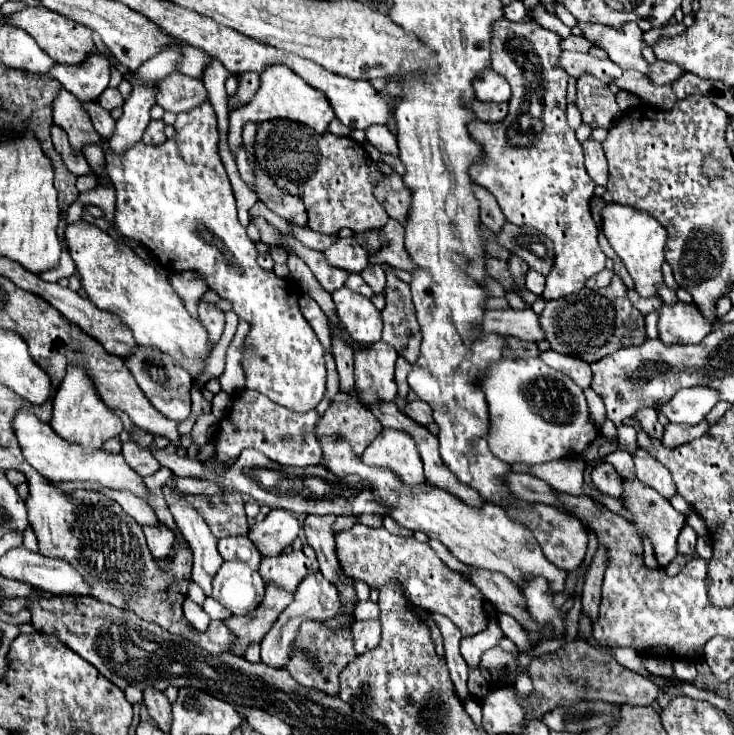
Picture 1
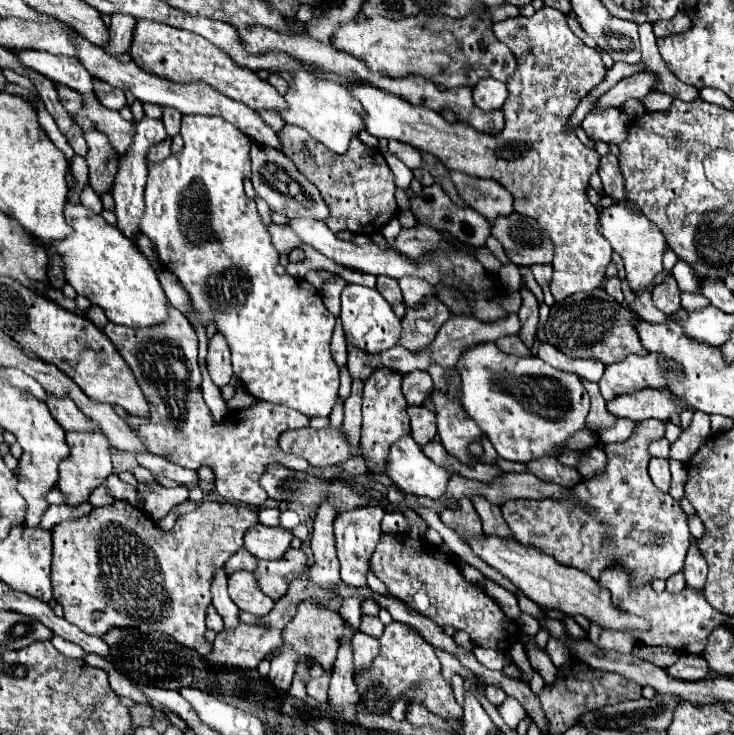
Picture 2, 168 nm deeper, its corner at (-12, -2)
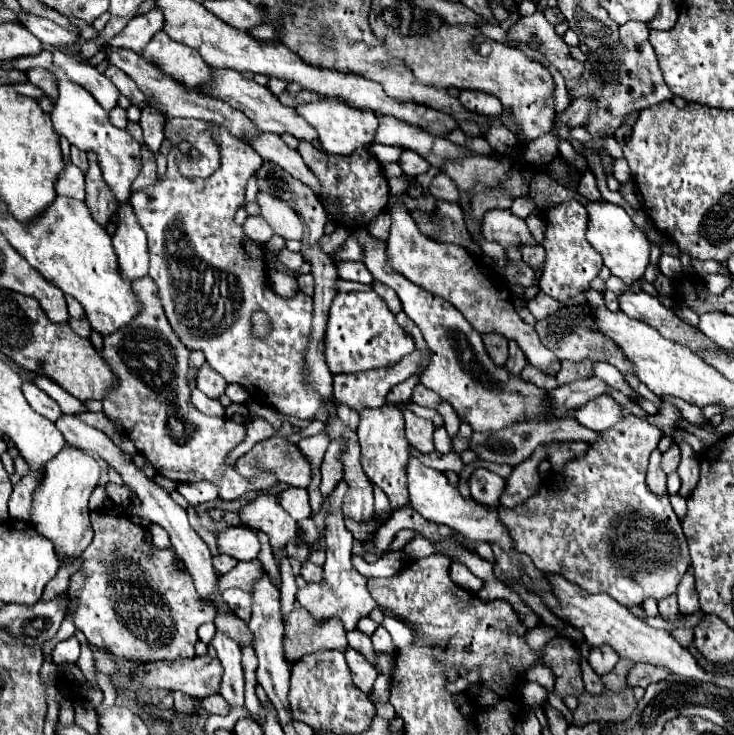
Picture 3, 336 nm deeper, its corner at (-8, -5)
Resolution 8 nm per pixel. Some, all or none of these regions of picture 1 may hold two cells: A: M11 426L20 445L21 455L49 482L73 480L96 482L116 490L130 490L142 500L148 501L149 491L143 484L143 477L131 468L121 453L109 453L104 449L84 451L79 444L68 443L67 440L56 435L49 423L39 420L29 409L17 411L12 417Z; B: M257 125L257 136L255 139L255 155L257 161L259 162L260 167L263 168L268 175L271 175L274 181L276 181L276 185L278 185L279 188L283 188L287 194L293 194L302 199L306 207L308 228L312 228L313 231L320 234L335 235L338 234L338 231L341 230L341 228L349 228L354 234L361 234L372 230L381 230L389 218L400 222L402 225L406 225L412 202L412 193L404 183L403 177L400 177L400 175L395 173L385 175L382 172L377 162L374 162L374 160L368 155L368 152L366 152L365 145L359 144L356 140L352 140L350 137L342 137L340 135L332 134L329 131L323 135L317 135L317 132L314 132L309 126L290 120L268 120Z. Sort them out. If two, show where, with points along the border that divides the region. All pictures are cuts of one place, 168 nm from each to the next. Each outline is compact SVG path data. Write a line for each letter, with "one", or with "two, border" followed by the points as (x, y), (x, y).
A: one
B: two, border (384, 174), (374, 187), (374, 195), (389, 217)

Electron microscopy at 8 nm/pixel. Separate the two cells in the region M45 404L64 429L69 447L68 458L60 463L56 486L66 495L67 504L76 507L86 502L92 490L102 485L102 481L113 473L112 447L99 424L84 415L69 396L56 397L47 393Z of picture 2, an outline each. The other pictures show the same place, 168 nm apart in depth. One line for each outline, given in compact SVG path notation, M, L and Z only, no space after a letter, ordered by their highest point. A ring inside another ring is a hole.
M47 393L45 404L64 431L85 431L93 428L93 421L82 413L69 396L56 397Z
M93 422L93 428L85 431L65 431L69 456L60 463L56 486L66 495L67 504L76 507L86 502L92 490L102 485L102 481L113 473L112 447L103 430Z

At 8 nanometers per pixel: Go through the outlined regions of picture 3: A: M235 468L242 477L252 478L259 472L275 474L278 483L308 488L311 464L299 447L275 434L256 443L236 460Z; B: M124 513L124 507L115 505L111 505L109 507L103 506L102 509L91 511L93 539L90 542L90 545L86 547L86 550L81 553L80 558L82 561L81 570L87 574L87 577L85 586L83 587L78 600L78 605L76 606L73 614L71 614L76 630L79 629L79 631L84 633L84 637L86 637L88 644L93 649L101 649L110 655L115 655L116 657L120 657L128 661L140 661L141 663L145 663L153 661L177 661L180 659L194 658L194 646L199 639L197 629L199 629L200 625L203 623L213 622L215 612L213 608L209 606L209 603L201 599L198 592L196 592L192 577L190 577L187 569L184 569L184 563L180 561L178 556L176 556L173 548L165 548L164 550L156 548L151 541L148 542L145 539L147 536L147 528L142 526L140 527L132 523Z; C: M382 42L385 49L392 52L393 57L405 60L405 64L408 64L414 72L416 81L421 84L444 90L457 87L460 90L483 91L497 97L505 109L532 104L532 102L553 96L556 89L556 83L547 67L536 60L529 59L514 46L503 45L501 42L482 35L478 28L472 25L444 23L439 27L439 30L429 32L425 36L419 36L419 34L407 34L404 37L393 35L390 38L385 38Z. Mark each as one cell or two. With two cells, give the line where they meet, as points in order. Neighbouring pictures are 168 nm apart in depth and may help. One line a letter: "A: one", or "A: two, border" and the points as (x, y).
A: one
B: one
C: one

